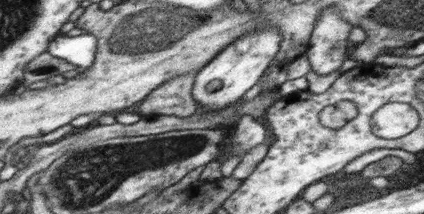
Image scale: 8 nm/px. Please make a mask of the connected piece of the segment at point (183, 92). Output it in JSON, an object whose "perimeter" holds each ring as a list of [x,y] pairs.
{"perimeter":[[[199,71],[191,74],[175,77],[143,100],[135,111],[141,117],[153,115],[171,115],[177,117],[189,117],[195,115],[199,106],[193,97],[193,86]]]}

